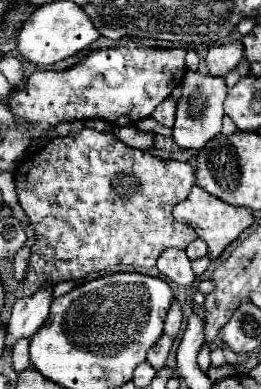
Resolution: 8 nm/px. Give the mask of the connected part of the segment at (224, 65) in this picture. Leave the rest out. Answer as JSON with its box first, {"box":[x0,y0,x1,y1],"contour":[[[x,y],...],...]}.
{"box":[205,42,243,76],"contour":[[[225,42],[219,46],[211,46],[205,56],[205,66],[209,74],[225,76],[243,60],[243,44],[241,42]]]}

